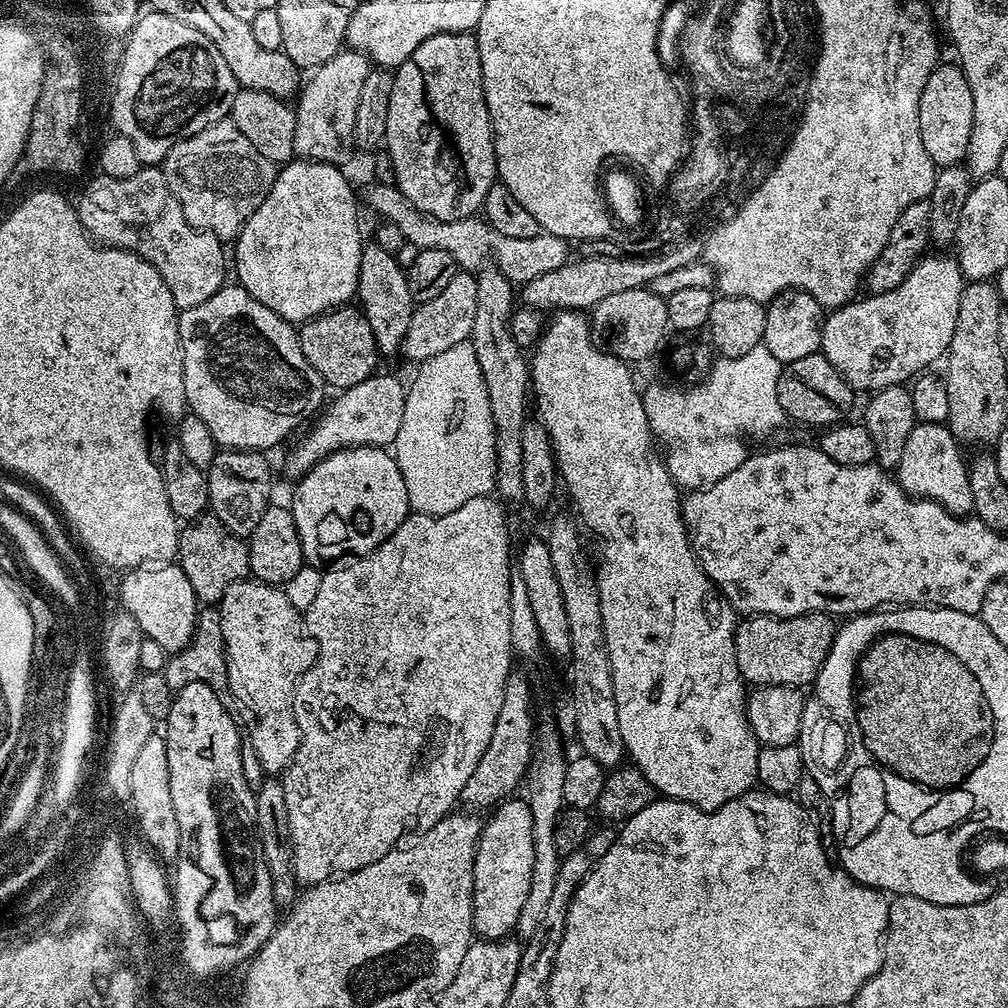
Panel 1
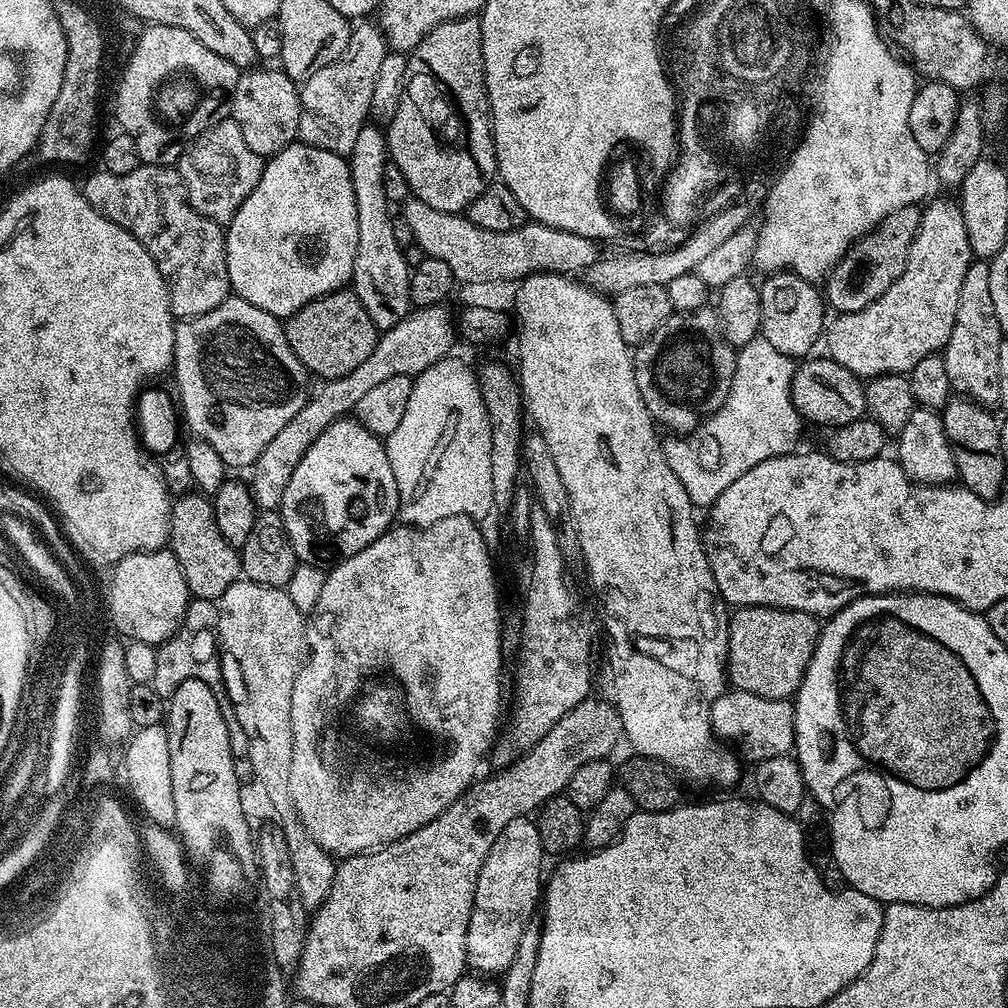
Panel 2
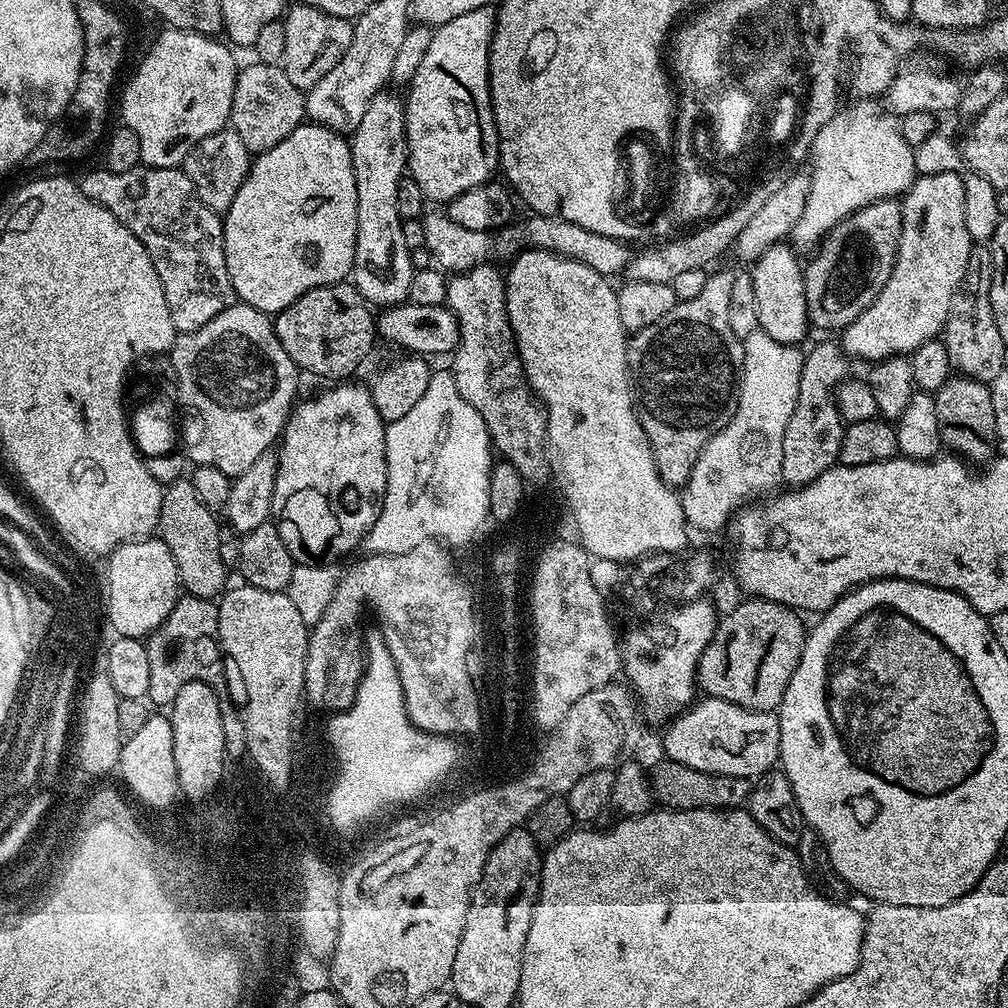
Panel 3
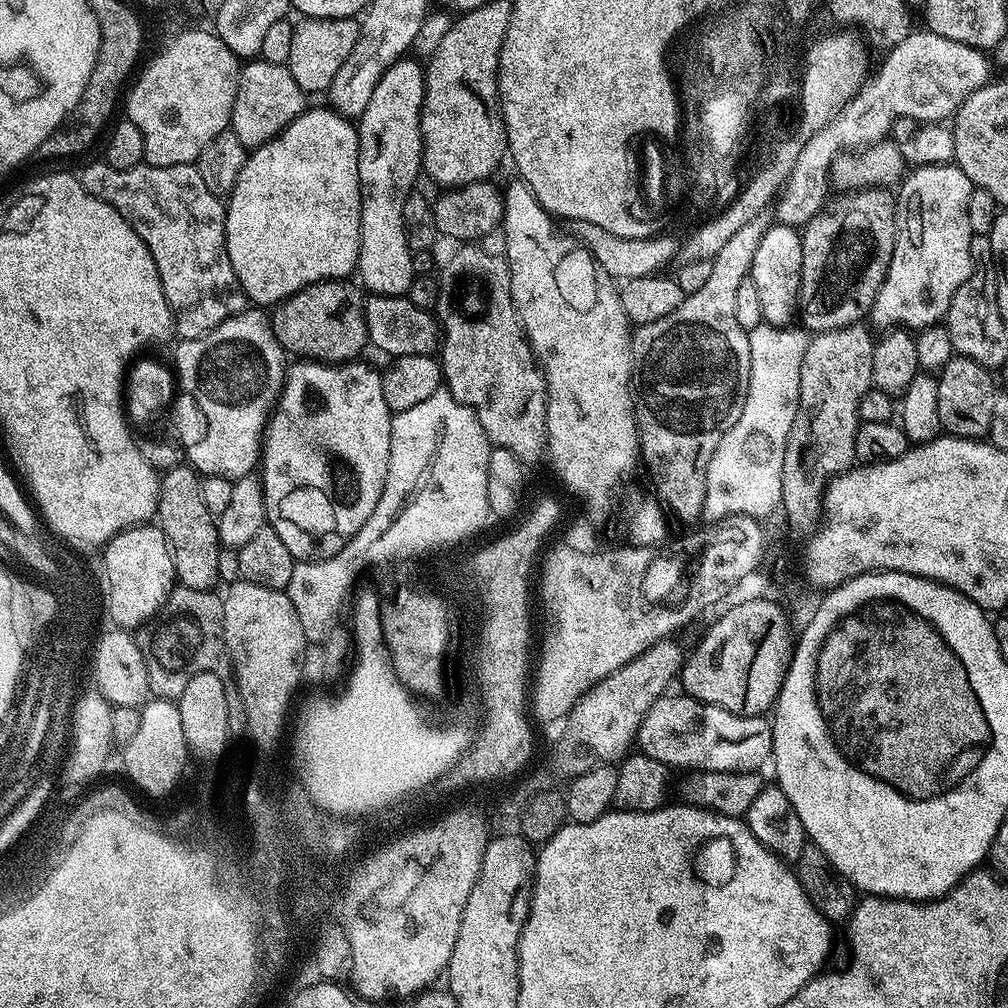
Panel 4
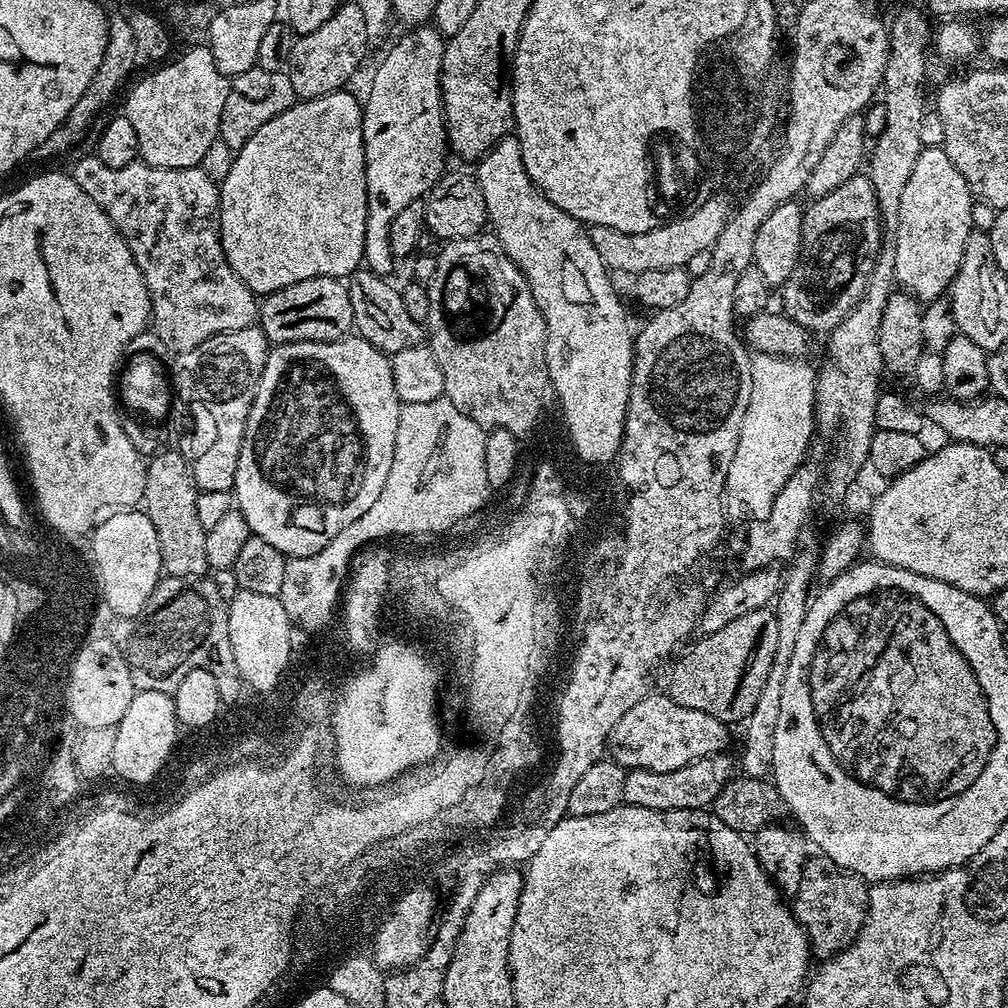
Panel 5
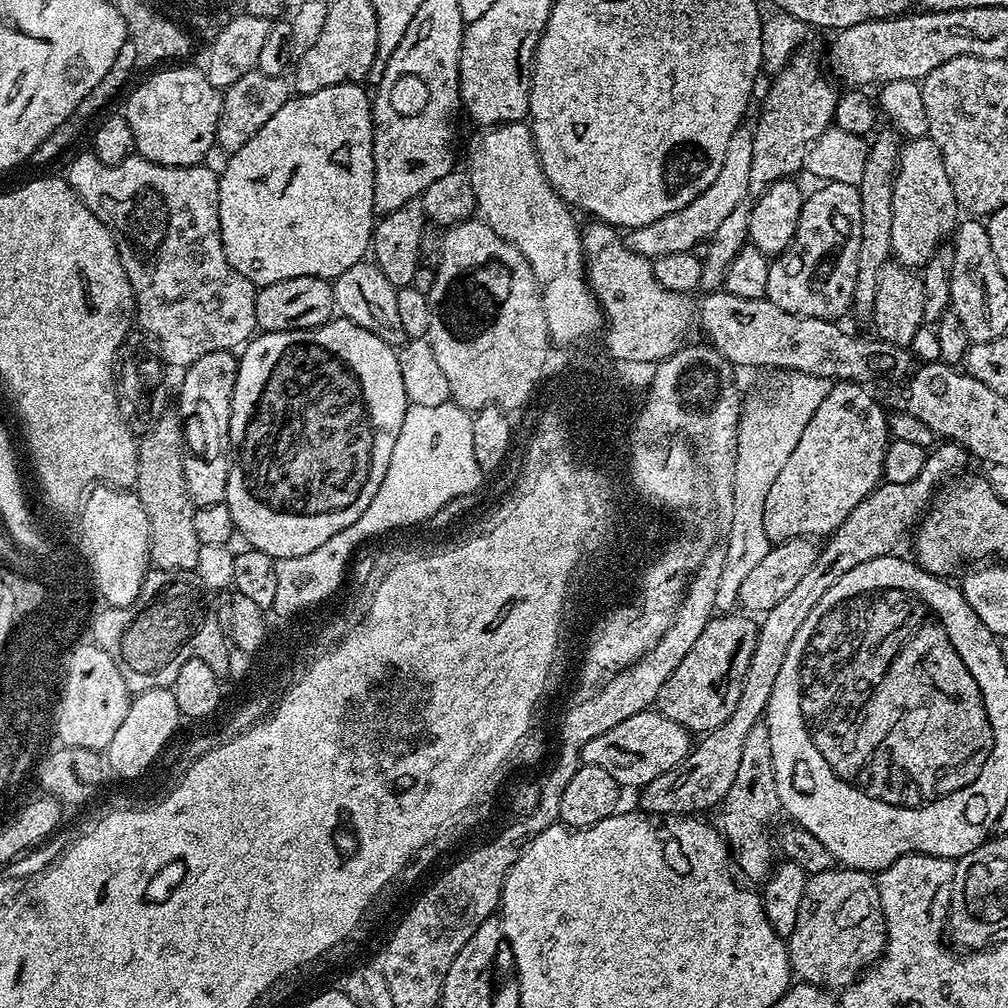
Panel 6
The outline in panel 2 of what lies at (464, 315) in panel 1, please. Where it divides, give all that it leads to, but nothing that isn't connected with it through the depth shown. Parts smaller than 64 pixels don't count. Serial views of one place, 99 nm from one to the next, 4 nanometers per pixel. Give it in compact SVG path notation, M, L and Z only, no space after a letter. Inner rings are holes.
M447 307L417 308L409 311L408 316L398 322L398 326L385 328L379 333L374 350L370 350L370 358L366 362L354 366L350 374L342 378L325 380L319 386L320 389L309 395L308 401L274 434L274 439L258 454L258 458L250 465L252 482L250 481L250 493L255 501L255 507L260 510L272 510L279 505L286 482L290 480L290 474L294 474L294 466L306 454L306 450L330 426L339 418L344 418L355 409L358 402L362 402L362 394L366 394L380 383L386 382L386 378L395 376L417 377L431 364L445 359L452 348L452 332L454 336L454 322L448 318Z

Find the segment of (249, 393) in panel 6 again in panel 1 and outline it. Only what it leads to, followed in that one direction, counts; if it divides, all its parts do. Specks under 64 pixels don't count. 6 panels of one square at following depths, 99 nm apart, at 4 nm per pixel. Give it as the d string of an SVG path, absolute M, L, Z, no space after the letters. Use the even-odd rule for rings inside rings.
M343 448L319 460L309 472L295 481L296 493L290 507L294 526L298 526L298 538L302 542L305 565L321 566L329 563L328 556L344 556L352 552L353 557L373 552L410 515L406 482L396 465L395 455L384 448Z

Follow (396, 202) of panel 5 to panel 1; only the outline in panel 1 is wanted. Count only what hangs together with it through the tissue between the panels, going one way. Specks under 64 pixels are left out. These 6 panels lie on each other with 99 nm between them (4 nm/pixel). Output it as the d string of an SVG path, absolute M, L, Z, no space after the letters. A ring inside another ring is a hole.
M375 242L369 243L360 259L360 273L356 290L359 307L362 309L364 317L370 322L370 330L374 330L377 353L381 357L392 356L395 352L399 353L404 347L414 301L408 289L408 277L405 269L398 266L395 255L382 250Z

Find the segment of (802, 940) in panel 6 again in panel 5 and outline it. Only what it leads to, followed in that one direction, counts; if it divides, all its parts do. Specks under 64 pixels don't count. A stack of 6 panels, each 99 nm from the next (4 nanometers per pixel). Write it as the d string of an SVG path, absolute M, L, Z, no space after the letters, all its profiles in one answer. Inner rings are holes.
M812 854L802 870L802 883L790 907L808 936L811 955L819 958L837 956L852 943L864 924L864 915L868 912L868 888L865 881L844 871L829 856Z

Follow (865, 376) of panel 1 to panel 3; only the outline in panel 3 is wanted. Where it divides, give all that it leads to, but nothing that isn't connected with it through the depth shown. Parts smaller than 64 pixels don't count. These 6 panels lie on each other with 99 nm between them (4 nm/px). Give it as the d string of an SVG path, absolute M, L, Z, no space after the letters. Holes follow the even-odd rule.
M959 172L917 175L911 188L902 197L902 234L896 255L896 265L878 298L858 319L843 329L842 347L849 357L875 362L891 356L911 354L922 342L937 339L948 321L952 299L960 289L974 241L966 228L966 198L964 179Z

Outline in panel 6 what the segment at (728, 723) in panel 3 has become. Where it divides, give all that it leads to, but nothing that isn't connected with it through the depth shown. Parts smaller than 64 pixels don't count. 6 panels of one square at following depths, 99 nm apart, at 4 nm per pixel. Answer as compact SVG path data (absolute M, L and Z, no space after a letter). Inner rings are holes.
M638 710L626 722L618 722L614 730L606 730L598 734L598 738L590 738L580 752L581 761L590 766L602 766L614 782L625 789L639 790L644 785L665 774L671 768L678 767L687 758L690 751L690 733L678 722L666 718L655 710Z

